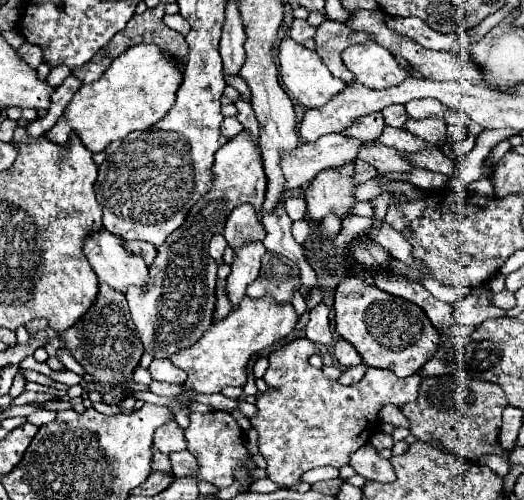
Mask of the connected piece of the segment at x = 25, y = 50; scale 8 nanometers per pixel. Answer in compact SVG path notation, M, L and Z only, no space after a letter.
M23 43L19 49L17 49L17 53L19 53L19 57L23 57L23 61L31 67L31 69L37 69L39 65L41 65L41 49L39 47L35 47L35 45L31 45L31 43Z

